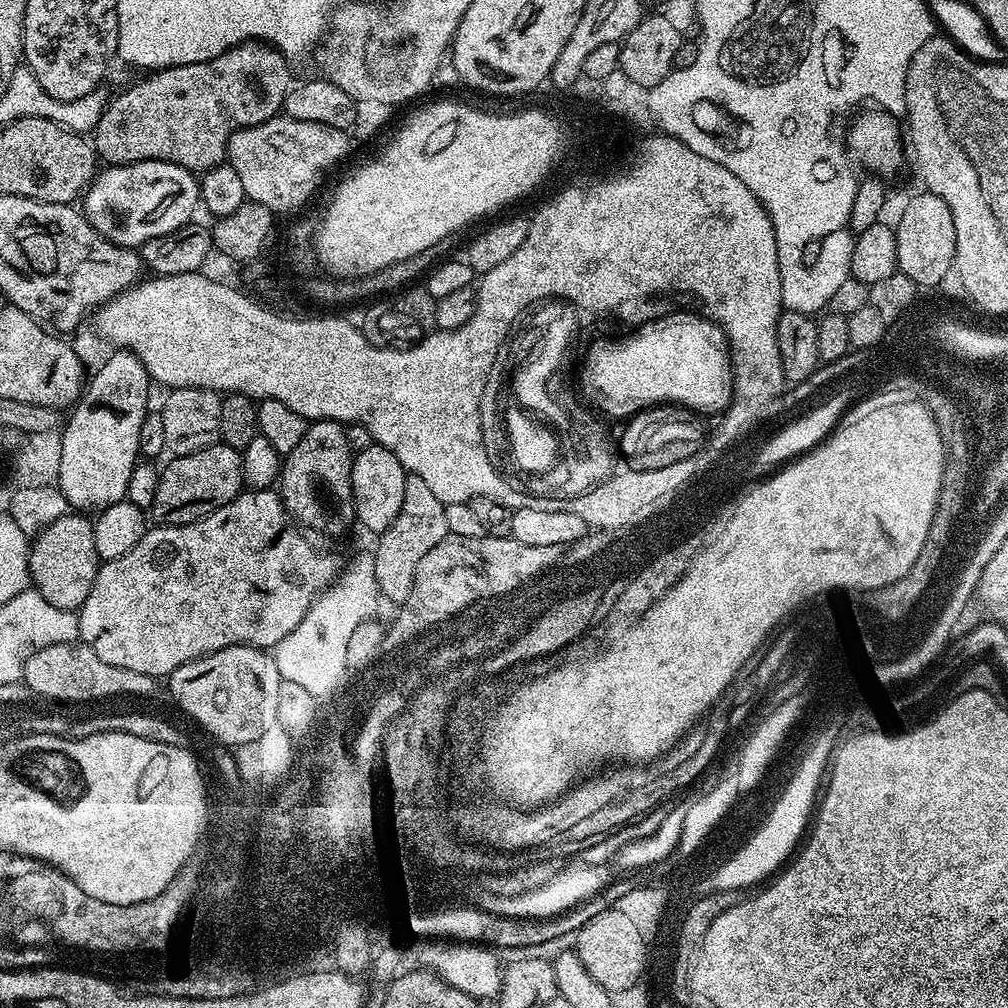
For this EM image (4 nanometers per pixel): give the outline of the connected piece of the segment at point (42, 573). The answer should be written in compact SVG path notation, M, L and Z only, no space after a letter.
M67 514L50 522L36 533L29 547L29 574L31 587L62 610L76 612L86 602L94 586L94 578L101 566L99 554L94 550L93 521L84 514Z

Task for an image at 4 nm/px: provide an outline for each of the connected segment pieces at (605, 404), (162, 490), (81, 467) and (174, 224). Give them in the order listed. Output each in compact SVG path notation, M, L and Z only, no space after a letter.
M672 312L642 325L621 340L594 345L580 372L583 399L589 405L597 404L605 417L631 418L656 405L683 405L697 414L723 413L732 401L728 337L715 320L699 315Z
M217 442L194 454L172 456L169 461L168 465L163 465L158 494L154 494L150 509L151 519L157 525L189 524L200 520L229 504L245 487L243 455L229 444Z
M116 350L113 353L113 356L93 376L91 373L80 399L71 409L72 417L69 420L67 417L62 428L62 456L58 487L68 505L84 514L99 513L127 497L130 474L141 455L139 431L142 430L143 420L150 413L150 407L148 407L150 377L146 366L136 355L127 350Z
M165 160L101 167L82 197L84 216L98 234L118 246L135 249L150 238L158 238L158 234L170 234L189 223L201 204L197 177Z

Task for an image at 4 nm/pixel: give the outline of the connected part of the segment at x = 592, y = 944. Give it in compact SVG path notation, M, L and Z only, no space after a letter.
M613 906L602 914L596 914L588 924L584 924L574 933L574 951L590 977L605 988L608 993L622 991L635 985L639 976L646 972L643 959L649 955L649 945L638 934L638 929L624 910Z

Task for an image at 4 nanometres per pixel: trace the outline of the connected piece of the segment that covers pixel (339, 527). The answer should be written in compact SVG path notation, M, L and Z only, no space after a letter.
M339 420L309 423L302 442L294 446L289 456L283 457L278 481L278 495L297 525L328 536L340 536L347 530L348 523L353 523L356 514L352 504L353 459L346 427Z

